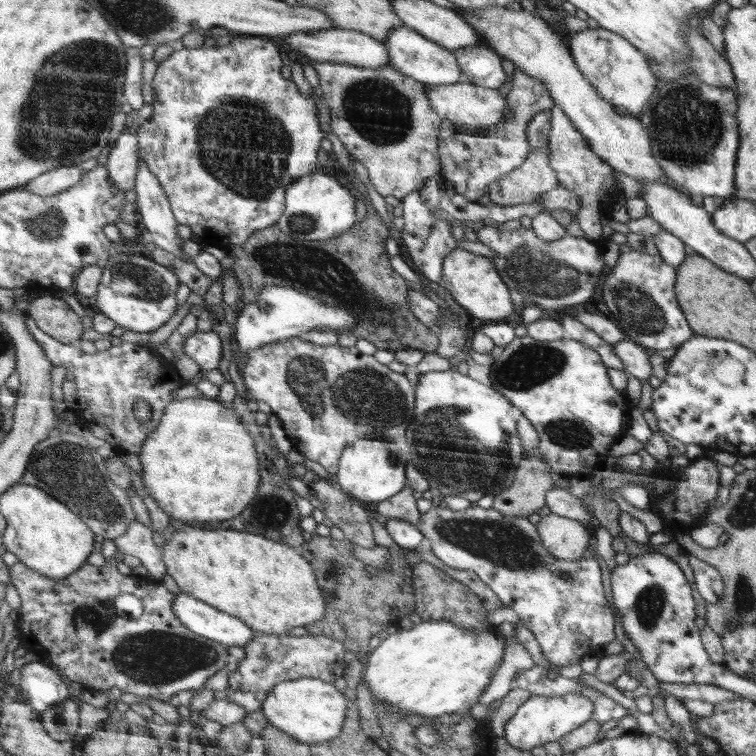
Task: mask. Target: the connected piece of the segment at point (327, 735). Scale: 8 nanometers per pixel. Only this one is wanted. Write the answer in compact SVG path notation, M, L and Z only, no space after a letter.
M304 677L277 685L266 696L266 701L262 702L262 707L258 711L264 713L269 726L278 727L304 743L315 743L332 741L341 734L346 710L348 710L348 698L342 692L338 692L332 682Z

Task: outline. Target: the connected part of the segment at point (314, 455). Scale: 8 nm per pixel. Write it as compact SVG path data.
M299 337L285 342L271 342L247 352L248 361L241 367L242 380L254 401L263 400L282 423L295 450L321 464L334 476L341 454L349 445L365 438L394 436L390 428L400 428L404 436L414 418L414 388L402 373L392 372L388 365L376 362L372 355L360 353L355 346L319 346Z

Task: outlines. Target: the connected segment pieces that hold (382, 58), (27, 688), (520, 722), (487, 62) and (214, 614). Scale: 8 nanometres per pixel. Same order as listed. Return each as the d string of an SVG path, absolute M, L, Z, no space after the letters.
M336 28L319 31L318 33L290 34L288 37L282 38L284 39L282 44L287 43L292 49L300 52L306 60L346 63L372 69L389 67L389 63L391 62L389 48L385 46L384 42L375 40L368 34L358 31Z
M43 660L25 664L20 684L25 699L40 713L73 694L68 680Z
M570 691L564 695L532 695L526 700L504 726L506 741L514 748L532 750L534 746L558 741L584 724L594 713L594 701L584 693Z
M487 46L469 47L452 51L462 70L462 83L500 89L508 76L500 57Z
M184 592L174 598L173 610L190 631L227 647L246 647L255 636L244 621Z

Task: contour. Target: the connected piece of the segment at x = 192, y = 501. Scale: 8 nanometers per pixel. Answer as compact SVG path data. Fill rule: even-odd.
M185 398L166 406L158 430L146 438L139 454L146 492L171 518L206 526L210 520L238 516L260 486L254 439L235 410L215 398Z

